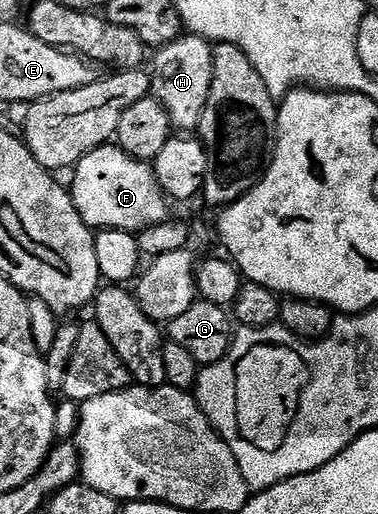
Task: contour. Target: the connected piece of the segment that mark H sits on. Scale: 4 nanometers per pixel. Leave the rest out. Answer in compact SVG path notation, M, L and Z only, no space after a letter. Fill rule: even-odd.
M183 33L180 38L160 48L151 66L151 95L163 105L169 126L177 133L193 133L201 126L207 93L211 93L214 44L197 35Z

